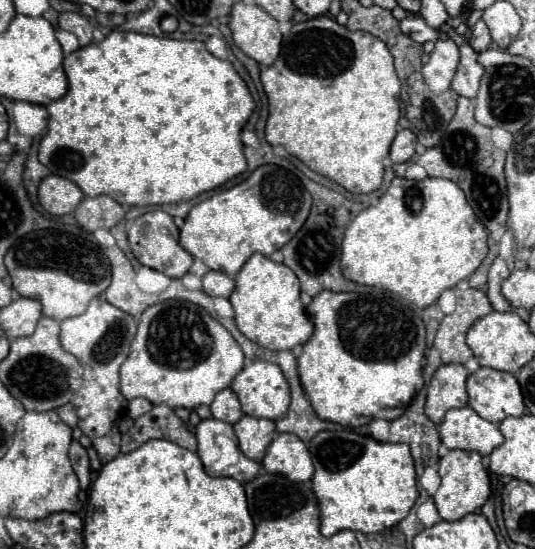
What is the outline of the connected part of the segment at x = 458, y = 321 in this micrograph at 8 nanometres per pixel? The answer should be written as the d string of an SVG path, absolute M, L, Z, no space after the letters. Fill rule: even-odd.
M468 280L458 281L458 283L452 287L452 291L454 291L454 297L456 297L454 313L448 313L448 315L444 313L444 319L442 319L440 327L436 329L436 339L434 339L432 345L427 348L425 353L427 363L423 377L426 385L430 383L433 375L427 373L433 373L440 365L466 363L466 359L472 357L472 351L470 351L470 347L466 345L466 331L468 331L468 327L470 327L476 319L480 319L482 315L486 315L486 313L492 311L486 293L480 291L480 289L472 289Z

